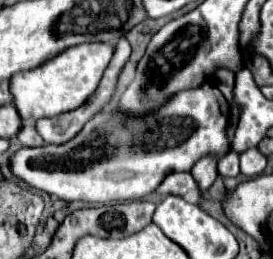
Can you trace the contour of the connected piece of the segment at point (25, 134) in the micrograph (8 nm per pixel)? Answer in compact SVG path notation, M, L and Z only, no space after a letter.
M21 126L19 134L17 134L17 140L19 140L23 146L37 146L37 140L41 140L41 136L37 134L35 126Z

